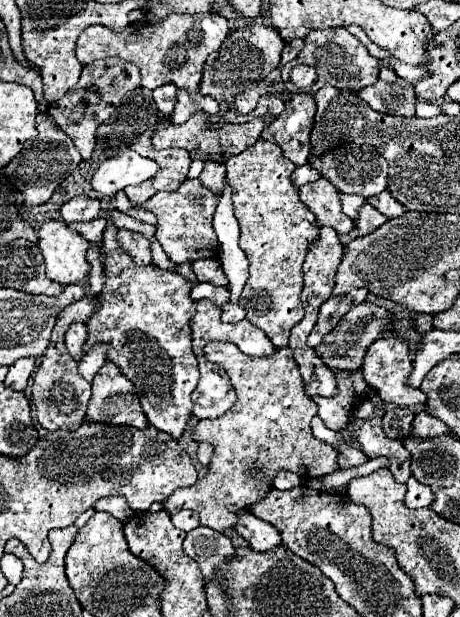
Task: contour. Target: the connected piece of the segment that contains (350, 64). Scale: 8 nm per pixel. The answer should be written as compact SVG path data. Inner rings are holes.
M344 26L340 28L326 28L326 30L312 30L306 38L304 38L304 48L302 52L298 54L298 58L294 58L292 62L288 62L284 68L282 68L282 80L288 82L288 74L294 66L298 64L308 64L316 70L316 82L308 88L298 88L298 92L308 92L308 94L316 94L322 86L330 84L330 86L336 86L336 88L342 88L342 90L352 90L352 92L358 92L360 88L364 86L370 86L376 82L378 78L378 70L380 70L380 64L378 60L366 50L366 46L356 38L352 36Z

